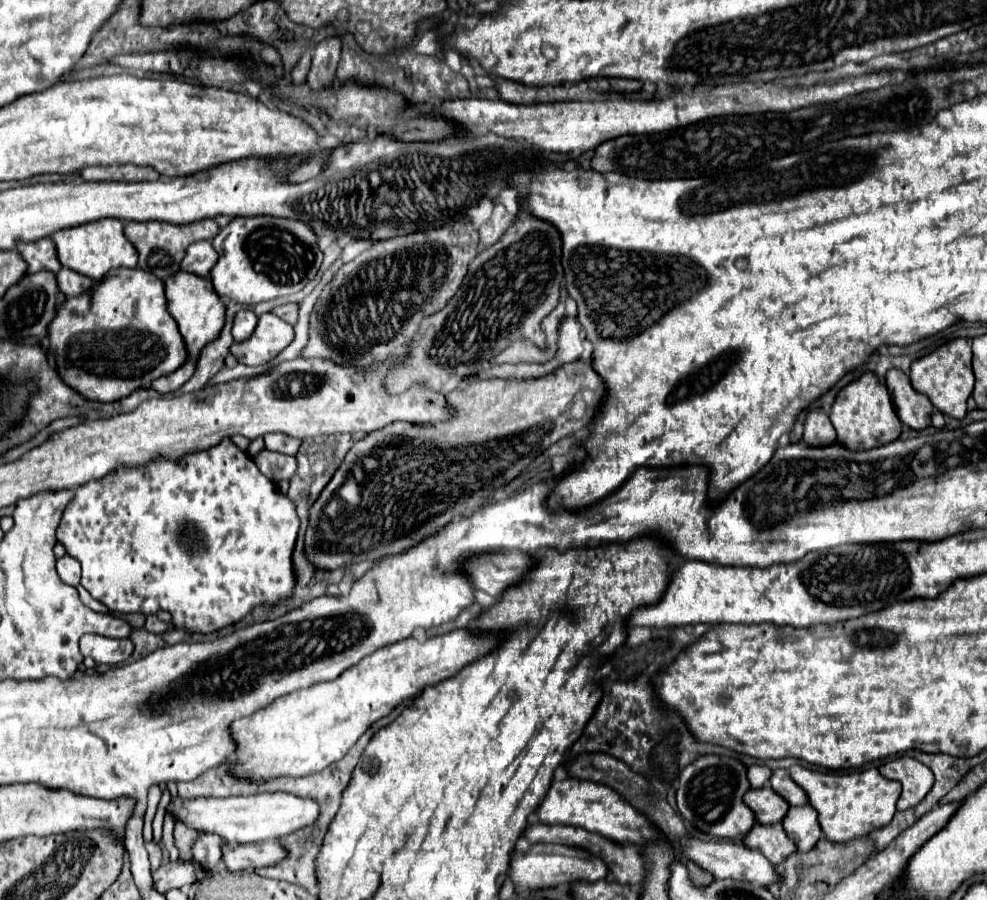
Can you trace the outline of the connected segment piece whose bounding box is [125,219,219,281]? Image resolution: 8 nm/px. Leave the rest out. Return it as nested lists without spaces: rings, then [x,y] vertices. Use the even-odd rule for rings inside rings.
[[[201,219],[201,221],[195,221],[193,225],[169,225],[165,221],[149,221],[149,223],[131,221],[125,225],[125,235],[139,251],[139,267],[147,273],[157,275],[161,281],[165,281],[169,275],[173,275],[181,269],[185,249],[191,243],[213,239],[217,233],[219,233],[219,225],[215,219]]]

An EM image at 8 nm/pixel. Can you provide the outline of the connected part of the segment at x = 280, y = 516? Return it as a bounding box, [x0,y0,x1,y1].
[57,439,299,635]

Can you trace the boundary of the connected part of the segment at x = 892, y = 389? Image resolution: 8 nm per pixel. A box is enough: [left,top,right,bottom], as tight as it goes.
[887,369,933,431]

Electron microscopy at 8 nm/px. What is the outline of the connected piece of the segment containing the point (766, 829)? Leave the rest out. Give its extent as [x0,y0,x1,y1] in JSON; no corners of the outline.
[743,823,797,865]

